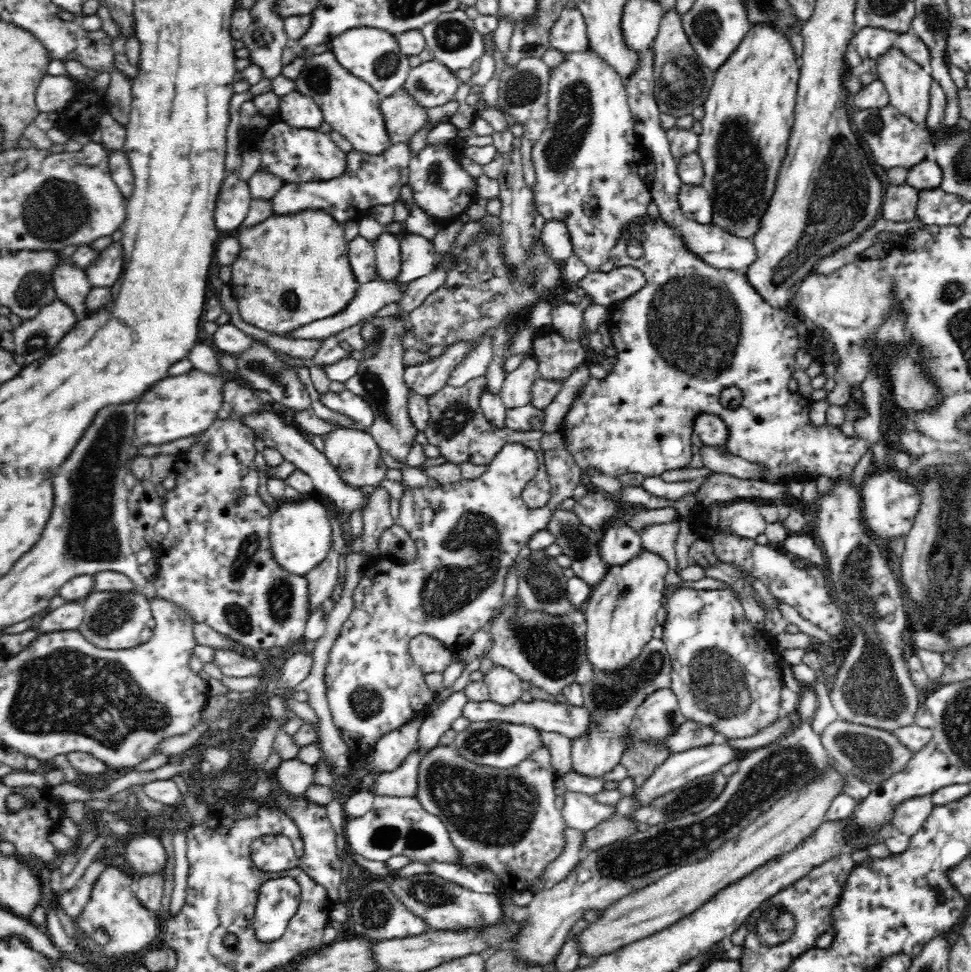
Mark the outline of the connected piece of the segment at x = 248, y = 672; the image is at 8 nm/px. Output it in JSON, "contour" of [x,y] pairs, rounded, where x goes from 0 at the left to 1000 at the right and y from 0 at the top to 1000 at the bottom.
{"contour":[[[220,668],[219,682],[234,697],[251,698],[251,695],[269,695],[270,683],[260,675],[248,674],[237,669]]]}

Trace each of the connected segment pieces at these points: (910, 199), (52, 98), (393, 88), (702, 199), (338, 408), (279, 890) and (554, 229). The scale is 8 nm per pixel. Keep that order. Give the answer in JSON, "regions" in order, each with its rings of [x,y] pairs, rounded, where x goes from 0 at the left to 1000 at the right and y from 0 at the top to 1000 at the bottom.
{"regions":[[[[915,189],[906,212],[906,222],[921,228],[943,228],[946,197],[935,189]]],[[[46,77],[36,98],[40,116],[66,116],[78,99],[76,86],[77,84],[70,78]]],[[[380,27],[361,29],[343,39],[342,43],[346,62],[369,81],[376,82],[392,99],[405,99],[418,84],[423,71],[421,58],[414,55],[410,40],[399,31]]],[[[702,189],[698,209],[700,209],[702,219],[710,226],[725,231],[734,230],[733,203],[724,191]]],[[[358,400],[351,404],[342,404],[339,401],[329,404],[329,412],[342,424],[358,428],[369,436],[375,436],[375,438],[383,438],[385,436],[386,430],[383,417],[375,408],[365,405]]],[[[299,902],[272,907],[264,930],[261,956],[266,967],[278,969],[288,965],[309,928],[310,914]]],[[[575,227],[561,228],[557,240],[557,251],[559,258],[579,274],[590,262],[585,236]]]]}

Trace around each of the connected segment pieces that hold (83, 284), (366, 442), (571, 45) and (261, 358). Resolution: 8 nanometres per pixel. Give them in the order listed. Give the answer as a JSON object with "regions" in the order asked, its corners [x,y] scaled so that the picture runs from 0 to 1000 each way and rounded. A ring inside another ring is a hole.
{"regions":[[[[66,271],[54,280],[54,289],[59,307],[71,315],[81,329],[93,324],[94,321],[89,319],[89,307],[97,294],[88,277]]],[[[346,439],[335,447],[331,447],[331,452],[333,453],[331,462],[333,468],[356,500],[373,502],[377,499],[385,499],[387,501],[398,493],[398,478],[393,474],[389,456],[382,447],[355,439]]],[[[583,9],[577,12],[565,35],[566,47],[582,56],[606,53],[611,51],[606,41],[605,27],[595,9]]],[[[269,351],[262,352],[260,358],[255,358],[253,362],[245,364],[243,366],[245,374],[243,382],[247,384],[246,390],[253,391],[253,395],[257,393],[266,401],[278,402],[284,421],[294,421],[295,423],[307,422],[307,424],[319,422],[321,418],[319,405],[313,400],[313,396],[303,385],[303,382],[297,380],[299,377],[295,377],[292,372],[284,369],[282,361],[284,361],[282,358],[276,357]]]]}

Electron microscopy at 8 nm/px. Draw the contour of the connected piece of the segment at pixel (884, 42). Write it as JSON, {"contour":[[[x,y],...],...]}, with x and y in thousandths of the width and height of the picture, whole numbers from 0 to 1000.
{"contour":[[[889,27],[883,29],[876,43],[888,60],[901,62],[917,48],[921,48],[925,39],[927,39],[926,33],[902,27]]]}

